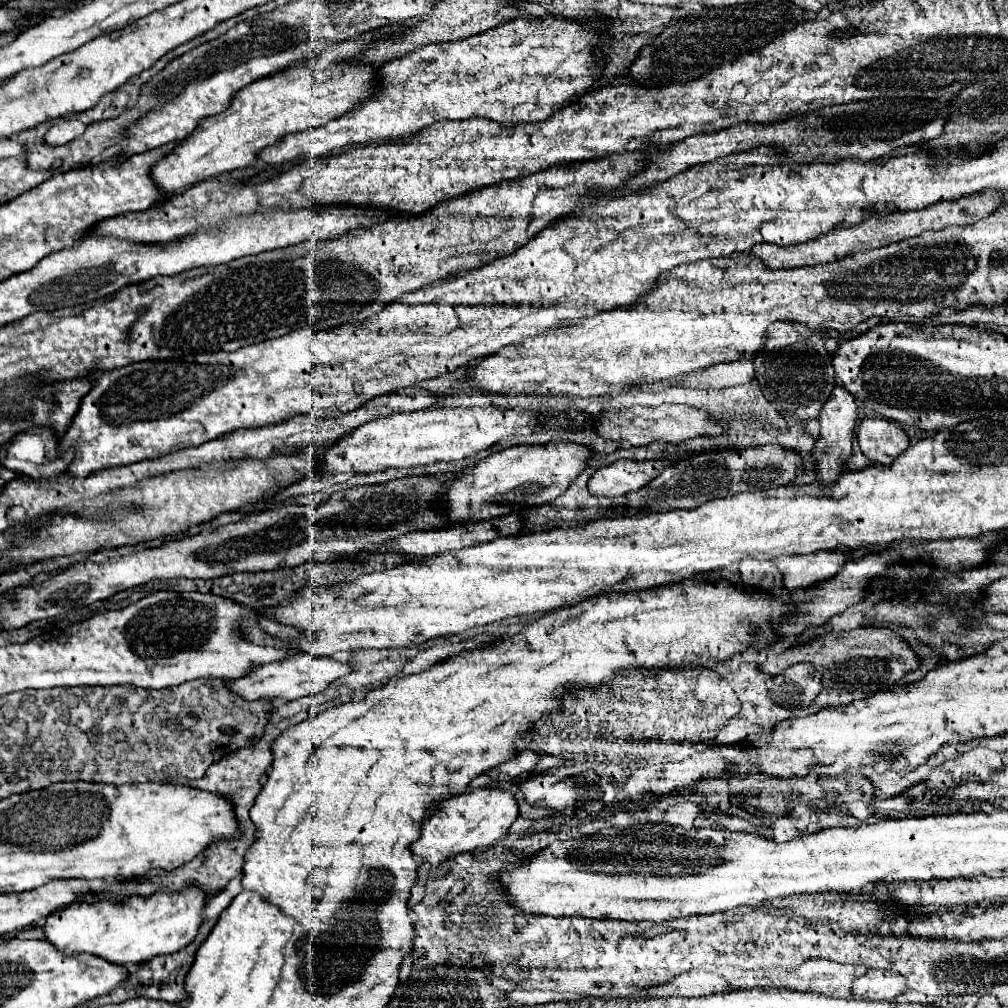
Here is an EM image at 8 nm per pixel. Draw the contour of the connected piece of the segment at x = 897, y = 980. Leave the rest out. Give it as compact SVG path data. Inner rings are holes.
M869 969L863 977L853 985L853 993L859 999L873 1001L893 1001L897 995L905 991L905 977L889 969Z

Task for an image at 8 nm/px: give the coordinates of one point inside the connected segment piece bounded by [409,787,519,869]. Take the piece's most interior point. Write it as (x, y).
(472, 821)

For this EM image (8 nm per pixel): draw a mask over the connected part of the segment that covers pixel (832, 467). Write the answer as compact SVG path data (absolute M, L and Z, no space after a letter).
M835 387L829 401L823 405L821 415L819 415L819 423L821 423L821 433L817 437L817 449L815 449L815 459L817 459L817 479L821 483L833 483L843 467L845 461L851 457L851 437L857 425L857 403L855 397L843 389L843 387Z

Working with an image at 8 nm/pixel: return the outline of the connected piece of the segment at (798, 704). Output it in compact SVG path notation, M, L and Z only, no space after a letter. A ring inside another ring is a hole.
M797 663L785 669L781 675L773 677L773 687L769 693L779 707L797 711L809 707L819 691L821 673L809 663Z

